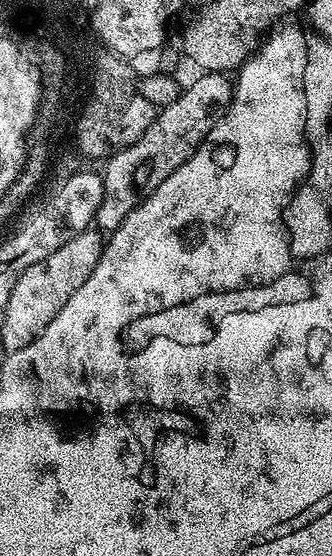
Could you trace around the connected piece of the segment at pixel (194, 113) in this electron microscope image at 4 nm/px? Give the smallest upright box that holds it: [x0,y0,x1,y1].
[96,71,232,233]

